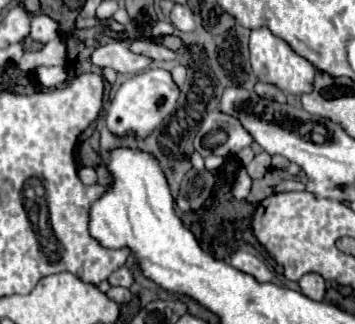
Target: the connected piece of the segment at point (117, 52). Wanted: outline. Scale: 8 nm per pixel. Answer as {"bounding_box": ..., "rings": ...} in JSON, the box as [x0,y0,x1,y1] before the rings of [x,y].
{"bounding_box":[92,42,152,74],"rings":[[[110,42],[100,46],[92,54],[92,64],[100,68],[112,68],[118,74],[138,74],[142,72],[152,60],[130,52],[122,42]]]}

